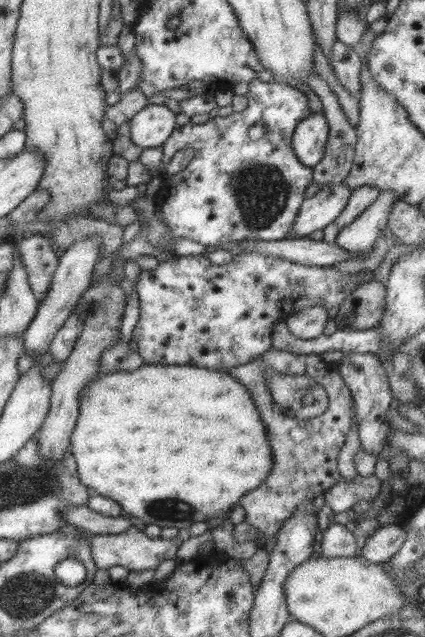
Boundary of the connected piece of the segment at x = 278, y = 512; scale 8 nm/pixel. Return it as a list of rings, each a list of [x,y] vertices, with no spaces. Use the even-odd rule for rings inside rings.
[[[276,345],[274,348],[264,352],[264,354],[262,354],[262,357],[256,357],[256,359],[248,362],[247,364],[240,364],[239,366],[232,366],[230,368],[224,368],[222,370],[226,375],[230,375],[232,378],[234,378],[234,380],[237,380],[240,384],[243,384],[245,386],[245,389],[248,391],[250,398],[252,399],[253,405],[255,406],[255,408],[258,409],[260,420],[262,421],[263,427],[265,428],[267,443],[270,447],[271,467],[269,473],[266,475],[266,478],[264,478],[261,483],[258,483],[258,486],[255,486],[254,489],[246,491],[246,494],[244,494],[244,496],[241,496],[240,500],[238,500],[238,505],[245,510],[246,515],[244,522],[248,523],[250,528],[254,527],[259,534],[259,540],[254,540],[258,542],[259,546],[263,546],[265,542],[268,542],[271,537],[274,537],[277,534],[277,531],[279,530],[281,524],[289,516],[291,516],[291,514],[296,510],[296,507],[298,507],[298,505],[306,501],[310,501],[310,499],[314,499],[315,496],[318,496],[319,494],[323,494],[325,490],[328,490],[328,488],[334,486],[334,484],[336,484],[341,479],[340,475],[338,475],[338,469],[336,469],[336,458],[338,458],[338,454],[340,454],[340,448],[342,448],[342,445],[344,444],[344,438],[346,438],[346,434],[348,434],[348,432],[350,432],[350,428],[352,428],[353,410],[351,409],[351,404],[353,404],[353,402],[351,401],[351,392],[349,391],[349,388],[344,384],[344,379],[340,376],[336,368],[337,363],[325,364],[325,362],[317,354],[295,355],[290,352],[282,351],[280,347]],[[264,370],[272,370],[272,372],[278,372],[278,374],[283,373],[284,375],[306,375],[312,377],[314,380],[317,380],[318,384],[322,388],[324,388],[325,393],[327,394],[327,409],[322,414],[319,414],[317,417],[302,420],[282,416],[280,409],[277,407],[277,404],[275,402],[272,402],[272,399],[268,394],[267,388],[265,387],[265,378],[263,378],[262,375],[262,372],[264,372]]]

